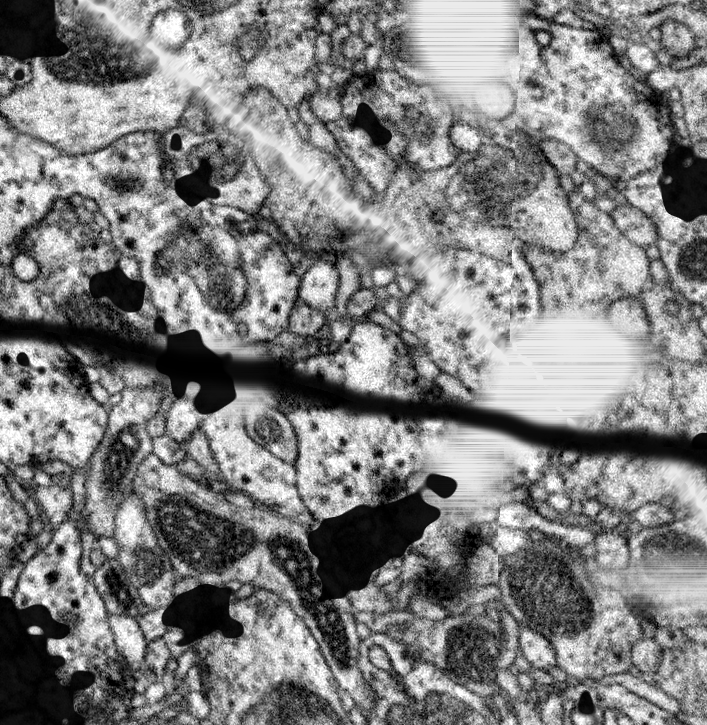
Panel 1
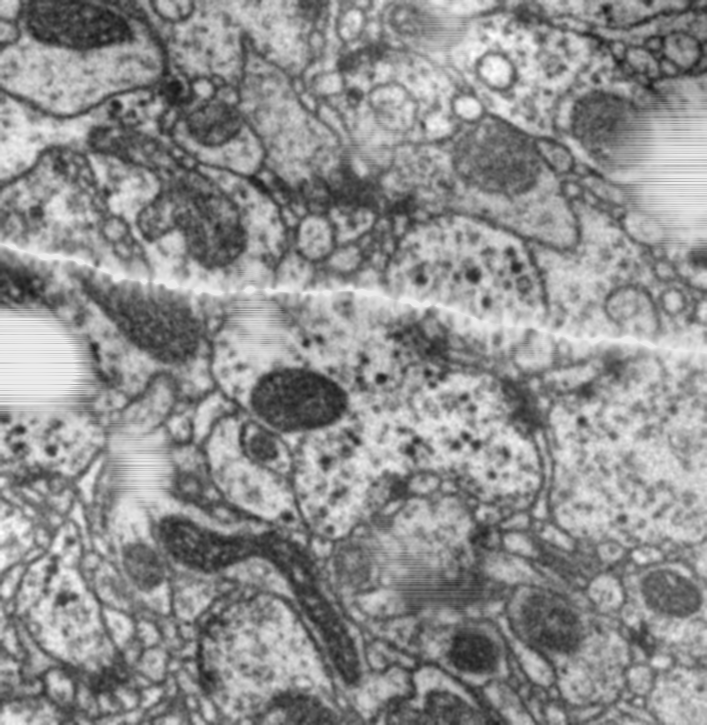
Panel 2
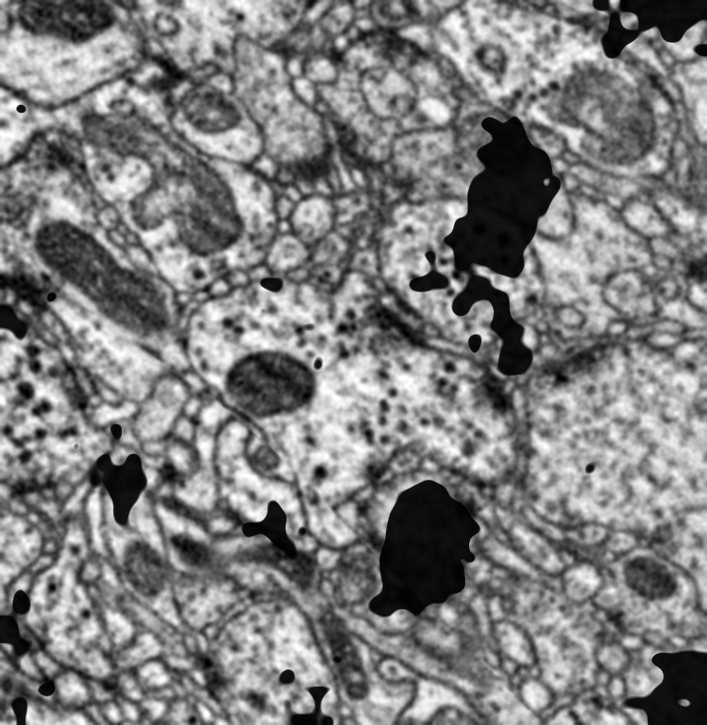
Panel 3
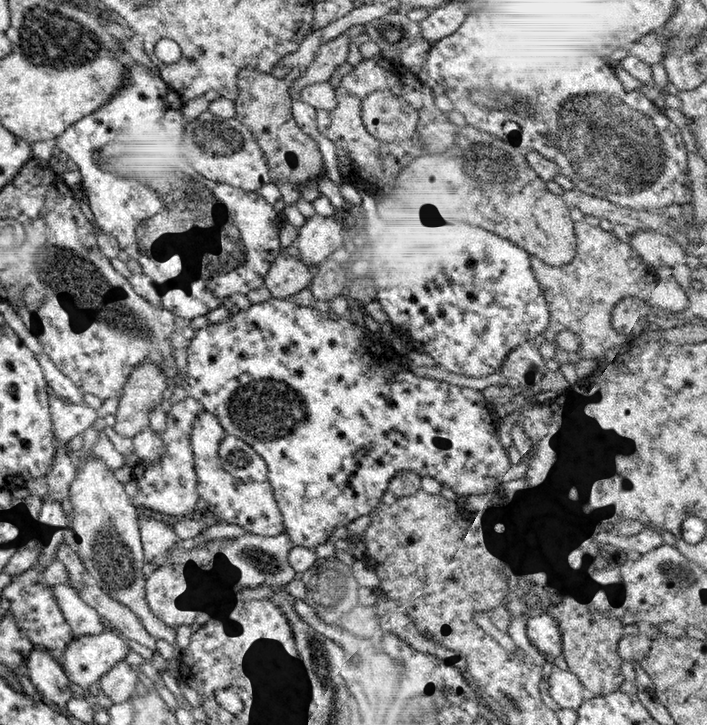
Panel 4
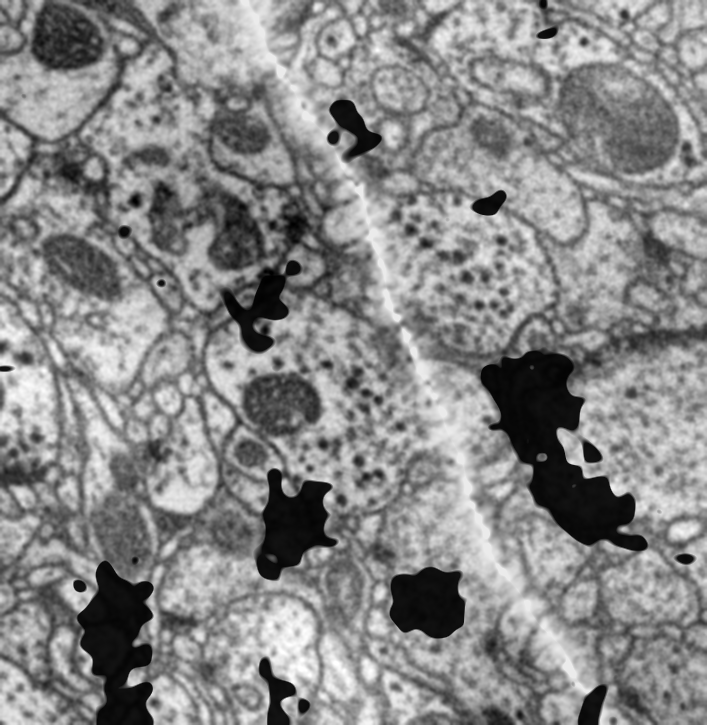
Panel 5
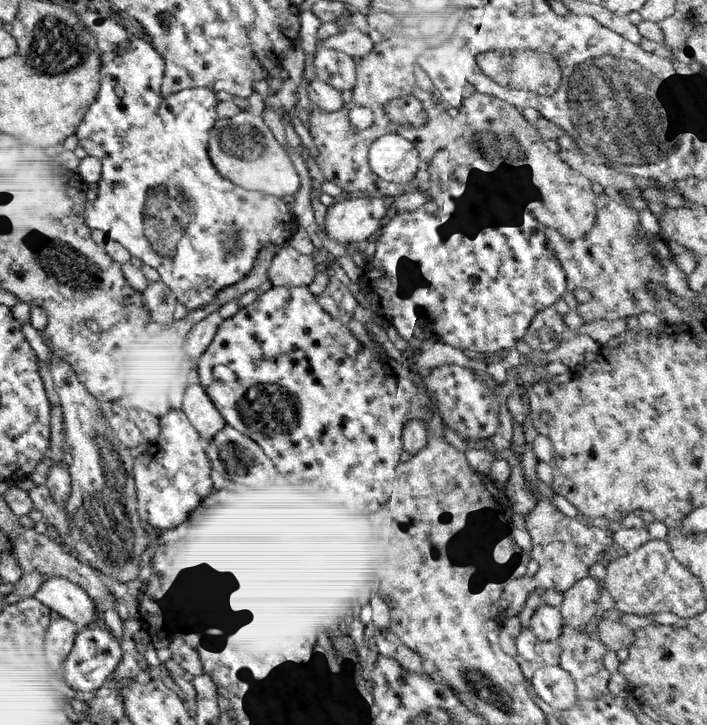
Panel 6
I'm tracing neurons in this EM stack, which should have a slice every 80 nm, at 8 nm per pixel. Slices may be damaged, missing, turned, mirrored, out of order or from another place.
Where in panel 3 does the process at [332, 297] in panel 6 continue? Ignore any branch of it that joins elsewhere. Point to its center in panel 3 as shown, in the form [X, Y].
[333, 249]

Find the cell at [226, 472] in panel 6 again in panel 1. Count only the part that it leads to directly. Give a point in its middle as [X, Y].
[269, 428]

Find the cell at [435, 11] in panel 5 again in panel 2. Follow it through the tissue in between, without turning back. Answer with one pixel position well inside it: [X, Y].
[472, 3]

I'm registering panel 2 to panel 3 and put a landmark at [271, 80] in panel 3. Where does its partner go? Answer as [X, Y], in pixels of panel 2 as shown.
[277, 91]

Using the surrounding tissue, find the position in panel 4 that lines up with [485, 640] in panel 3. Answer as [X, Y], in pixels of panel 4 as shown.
[511, 639]

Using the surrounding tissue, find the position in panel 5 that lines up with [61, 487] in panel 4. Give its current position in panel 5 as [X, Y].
[78, 482]

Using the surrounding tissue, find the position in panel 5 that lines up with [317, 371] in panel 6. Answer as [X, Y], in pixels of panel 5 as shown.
[324, 365]

